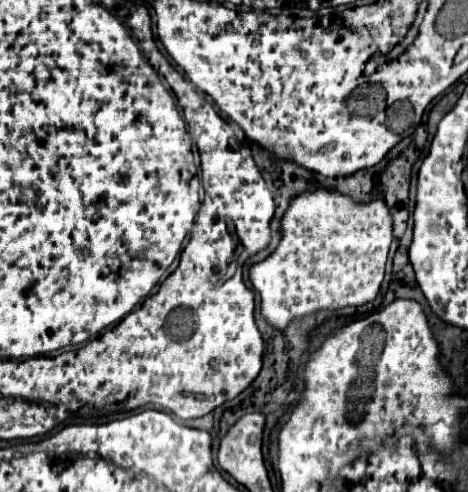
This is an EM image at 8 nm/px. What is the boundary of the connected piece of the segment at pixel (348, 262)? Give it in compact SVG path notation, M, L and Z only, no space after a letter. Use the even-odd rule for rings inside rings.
M328 190L300 194L298 198L294 198L294 202L284 214L282 240L276 252L268 256L264 262L252 266L250 270L252 286L260 292L262 315L269 324L284 328L290 320L312 314L322 308L336 310L344 306L362 306L374 300L384 280L392 240L390 212L386 210L386 204L382 200L374 200L370 204L356 204L344 194Z

